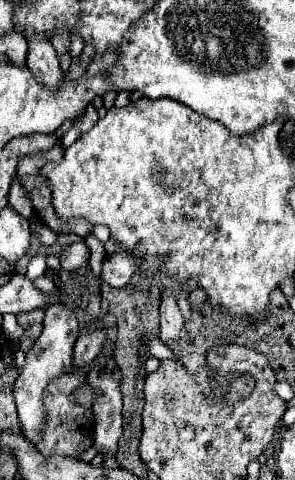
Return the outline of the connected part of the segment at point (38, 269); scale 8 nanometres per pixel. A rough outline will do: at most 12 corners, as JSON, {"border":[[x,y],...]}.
{"border":[[35,256],[29,262],[25,275],[36,279],[46,269],[46,258]]}

